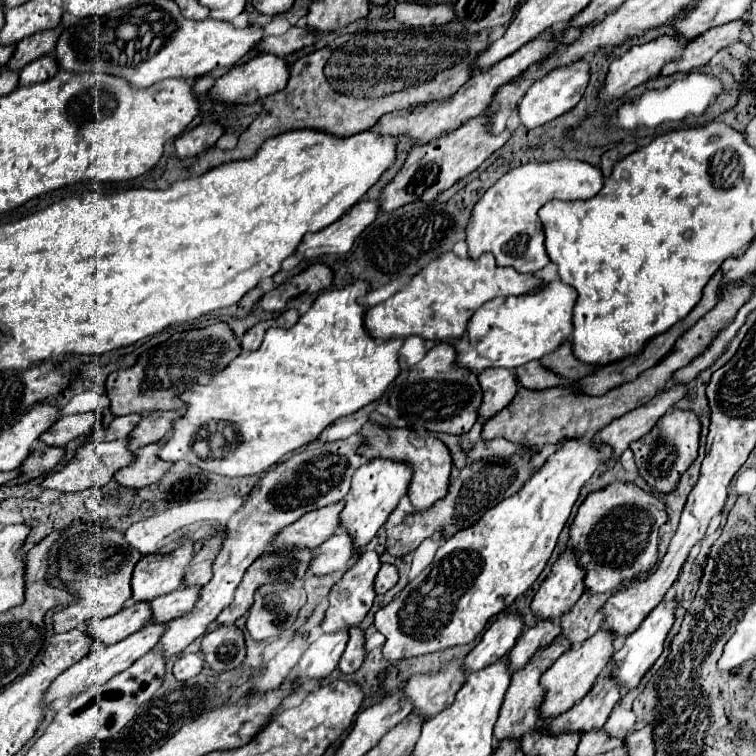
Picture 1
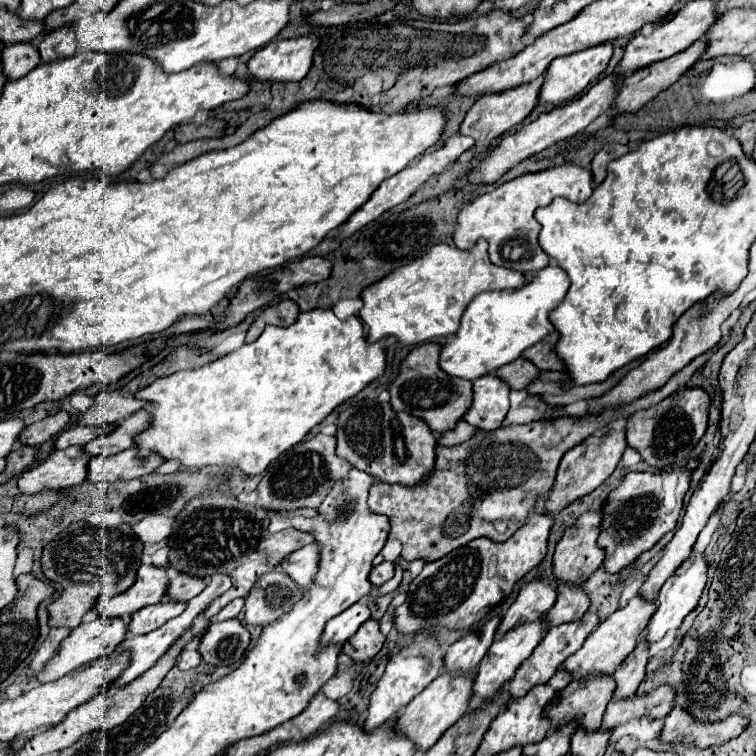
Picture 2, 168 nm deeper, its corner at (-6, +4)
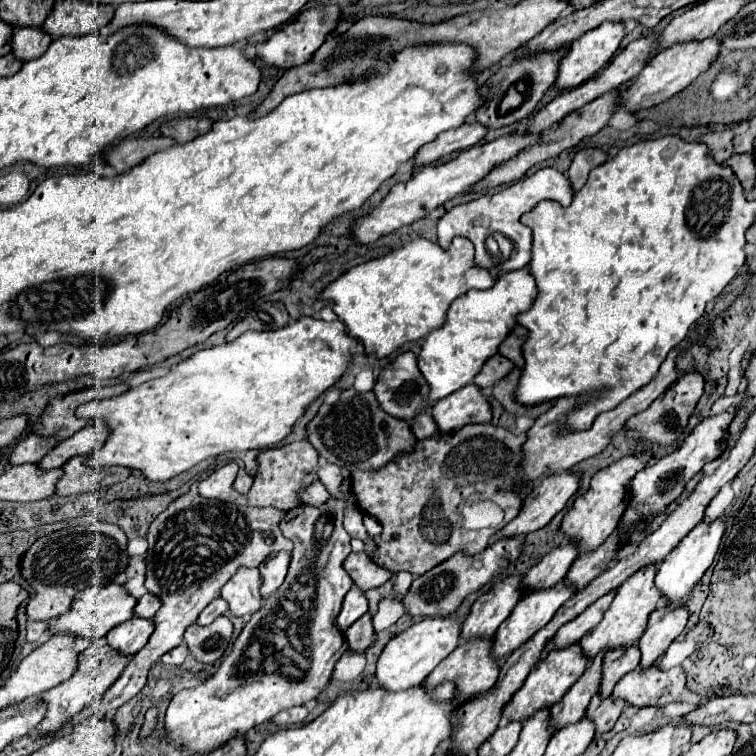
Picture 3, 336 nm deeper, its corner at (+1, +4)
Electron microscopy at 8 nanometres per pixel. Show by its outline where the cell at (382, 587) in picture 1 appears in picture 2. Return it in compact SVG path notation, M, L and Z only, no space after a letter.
M381 562L379 566L373 566L369 572L369 582L373 586L381 586L391 578L393 578L393 564L391 562Z

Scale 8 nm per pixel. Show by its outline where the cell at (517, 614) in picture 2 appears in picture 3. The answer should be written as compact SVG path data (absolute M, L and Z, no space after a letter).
M566 544L566 546L552 550L536 566L528 570L528 574L522 578L522 584L526 586L528 592L546 590L546 588L556 586L566 576L576 556L578 556L578 550L574 544Z

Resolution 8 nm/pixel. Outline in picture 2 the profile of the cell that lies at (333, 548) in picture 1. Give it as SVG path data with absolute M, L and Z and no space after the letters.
M307 544L287 556L279 566L299 588L307 588L313 582L313 572L317 572L317 544Z

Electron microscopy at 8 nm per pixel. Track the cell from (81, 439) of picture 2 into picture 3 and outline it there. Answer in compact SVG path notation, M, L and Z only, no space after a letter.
M28 434L26 438L20 438L16 442L16 448L10 456L10 464L26 464L26 462L38 462L50 448L54 448L58 440L52 436L38 436L38 434Z

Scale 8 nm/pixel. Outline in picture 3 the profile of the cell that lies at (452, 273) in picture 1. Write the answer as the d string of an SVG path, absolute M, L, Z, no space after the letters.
M418 238L414 242L408 242L404 248L390 252L388 256L364 262L352 270L348 270L346 274L342 274L338 280L334 280L322 294L320 298L324 300L332 300L334 312L338 314L338 318L346 324L346 330L352 338L358 338L366 350L374 350L378 354L378 358L390 356L392 352L396 352L400 346L404 346L410 340L420 340L424 336L428 336L432 330L440 328L446 322L446 312L450 308L450 304L466 294L472 288L492 288L496 284L496 278L480 268L474 262L474 246L470 244L470 240L466 238L454 238L454 242L450 244L448 250L438 248L438 244Z

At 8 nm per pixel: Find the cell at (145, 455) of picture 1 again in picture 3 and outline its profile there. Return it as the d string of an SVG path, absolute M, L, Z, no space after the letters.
M74 456L62 466L64 476L58 480L58 496L70 496L78 492L90 492L104 486L112 486L116 482L126 480L132 474L130 468L90 468L86 460L88 456Z

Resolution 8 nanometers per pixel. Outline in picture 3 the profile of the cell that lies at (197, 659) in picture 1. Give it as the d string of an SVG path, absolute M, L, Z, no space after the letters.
M180 644L178 648L166 652L166 654L162 656L162 662L164 662L164 664L170 664L170 666L180 666L180 664L186 660L186 656L188 656L188 648L186 648L186 644Z

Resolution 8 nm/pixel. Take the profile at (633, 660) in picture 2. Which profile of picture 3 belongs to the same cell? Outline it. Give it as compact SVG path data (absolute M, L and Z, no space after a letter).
M662 606L650 614L648 626L638 640L638 648L642 652L638 668L650 668L652 662L666 652L666 648L674 642L674 638L684 630L688 622L688 612L684 606Z

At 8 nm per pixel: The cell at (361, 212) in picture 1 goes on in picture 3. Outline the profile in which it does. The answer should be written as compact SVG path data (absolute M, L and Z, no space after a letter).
M466 122L456 130L446 130L434 142L430 142L418 150L418 154L412 160L412 166L426 166L448 154L454 154L456 150L472 148L474 144L478 144L484 138L484 134L486 134L486 128L476 122Z

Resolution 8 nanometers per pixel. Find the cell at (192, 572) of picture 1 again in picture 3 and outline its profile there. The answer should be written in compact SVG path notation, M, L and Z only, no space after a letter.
M146 592L140 600L138 606L134 608L136 616L140 618L154 618L158 612L158 606L162 606L162 600L158 600L158 596L154 596L152 592Z

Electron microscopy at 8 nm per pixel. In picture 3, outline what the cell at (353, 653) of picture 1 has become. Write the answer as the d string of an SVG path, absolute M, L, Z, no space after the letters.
M364 614L360 620L356 620L346 632L346 642L352 652L366 652L374 642L374 628L372 628L372 616Z

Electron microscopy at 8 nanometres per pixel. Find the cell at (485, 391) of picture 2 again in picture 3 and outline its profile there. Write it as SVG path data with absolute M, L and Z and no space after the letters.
M468 384L454 392L454 396L438 400L432 416L440 432L454 432L464 424L488 424L492 420L492 406L476 384Z

